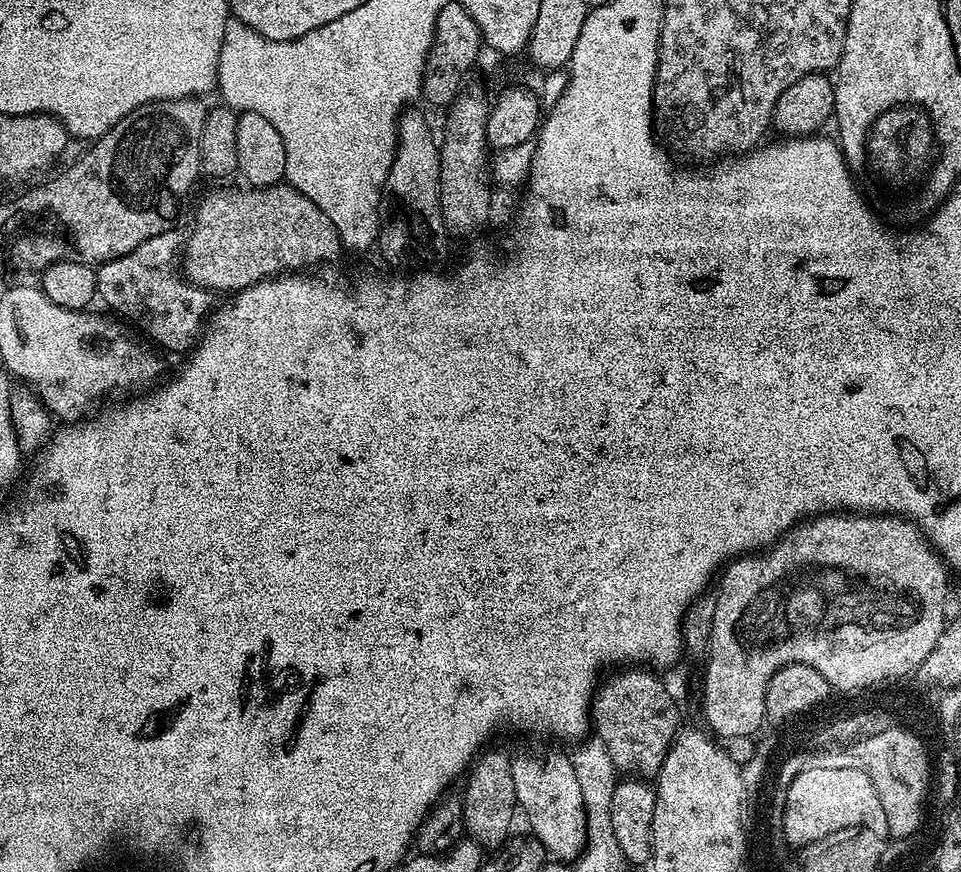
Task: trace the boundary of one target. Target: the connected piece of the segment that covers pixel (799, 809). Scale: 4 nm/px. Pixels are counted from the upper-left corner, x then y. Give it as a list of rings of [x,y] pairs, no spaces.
[[[801,767],[788,793],[782,796],[783,839],[794,846],[808,845],[816,836],[831,834],[845,823],[857,823],[864,818],[877,826],[886,825],[882,806],[874,806],[872,784],[861,772],[810,772]]]

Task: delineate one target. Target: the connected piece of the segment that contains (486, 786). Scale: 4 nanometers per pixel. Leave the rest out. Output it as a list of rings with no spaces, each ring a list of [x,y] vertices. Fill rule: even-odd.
[[[481,751],[467,773],[468,785],[462,791],[464,801],[464,830],[485,850],[499,849],[513,831],[512,819],[518,816],[518,805],[514,794],[514,774],[511,755],[504,752]]]

